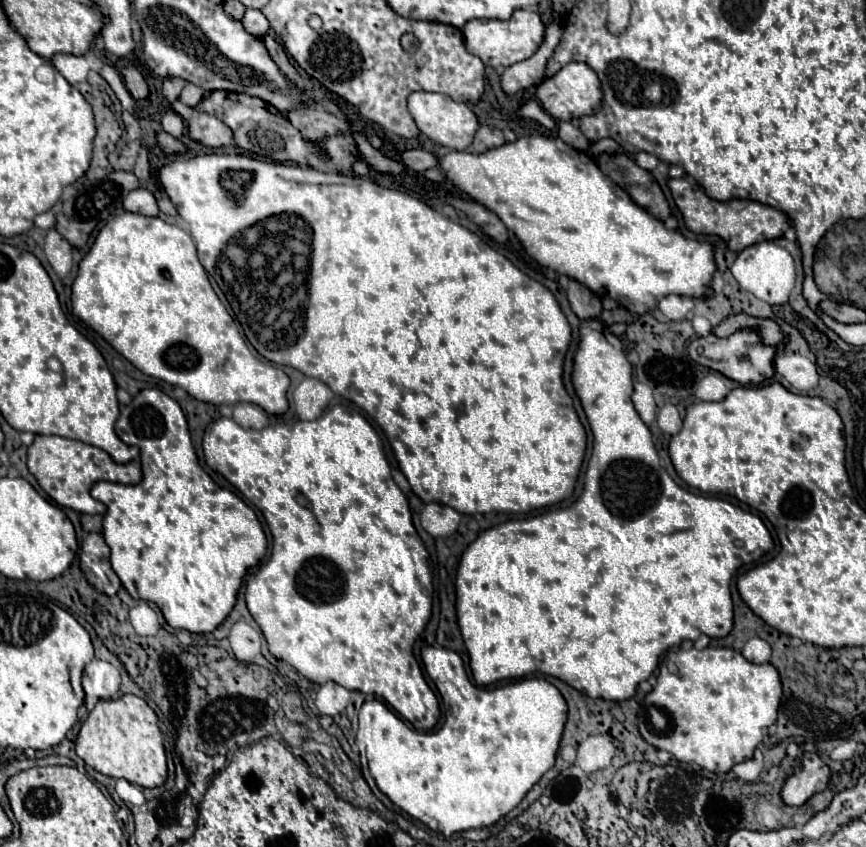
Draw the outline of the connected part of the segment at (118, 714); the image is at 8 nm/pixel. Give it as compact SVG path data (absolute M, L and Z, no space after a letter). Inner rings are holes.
M123 695L119 699L99 701L75 739L75 751L95 771L127 779L141 787L159 787L167 779L167 757L163 749L163 735L159 719L145 699L135 695Z

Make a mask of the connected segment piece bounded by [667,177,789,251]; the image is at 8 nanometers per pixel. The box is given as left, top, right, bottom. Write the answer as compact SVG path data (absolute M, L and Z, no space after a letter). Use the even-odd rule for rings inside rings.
M685 177L669 179L667 185L671 189L671 195L675 199L677 209L683 215L685 227L689 231L693 231L695 235L717 235L717 237L721 237L727 243L727 249L731 249L731 251L743 251L745 247L755 245L759 241L777 239L789 227L789 219L785 217L785 213L781 213L769 205L763 205L757 201L747 201L747 199L731 199L725 203L715 201L715 199L709 199L699 185L691 183Z

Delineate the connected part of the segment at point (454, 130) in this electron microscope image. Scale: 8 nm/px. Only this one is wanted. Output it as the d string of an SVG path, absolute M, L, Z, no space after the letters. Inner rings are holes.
M415 91L407 99L407 107L409 107L409 113L415 119L419 131L425 133L431 141L445 145L449 149L455 149L455 151L465 151L469 147L469 143L473 141L479 121L477 121L477 115L465 103L457 103L451 97L445 97L443 93Z

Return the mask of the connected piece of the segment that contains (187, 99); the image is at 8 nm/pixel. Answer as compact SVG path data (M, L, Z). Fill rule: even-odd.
M185 85L183 91L181 91L181 95L179 95L179 99L181 99L185 105L193 107L195 103L199 103L199 101L203 99L203 95L207 95L207 91L203 91L203 89L195 87L195 85Z

